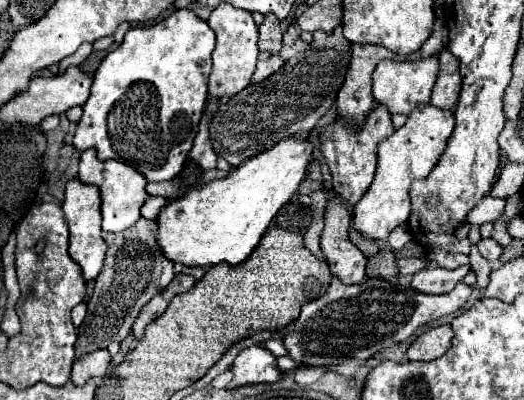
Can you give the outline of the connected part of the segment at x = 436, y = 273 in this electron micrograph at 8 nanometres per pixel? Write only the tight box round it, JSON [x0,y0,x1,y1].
[411,265,469,295]

